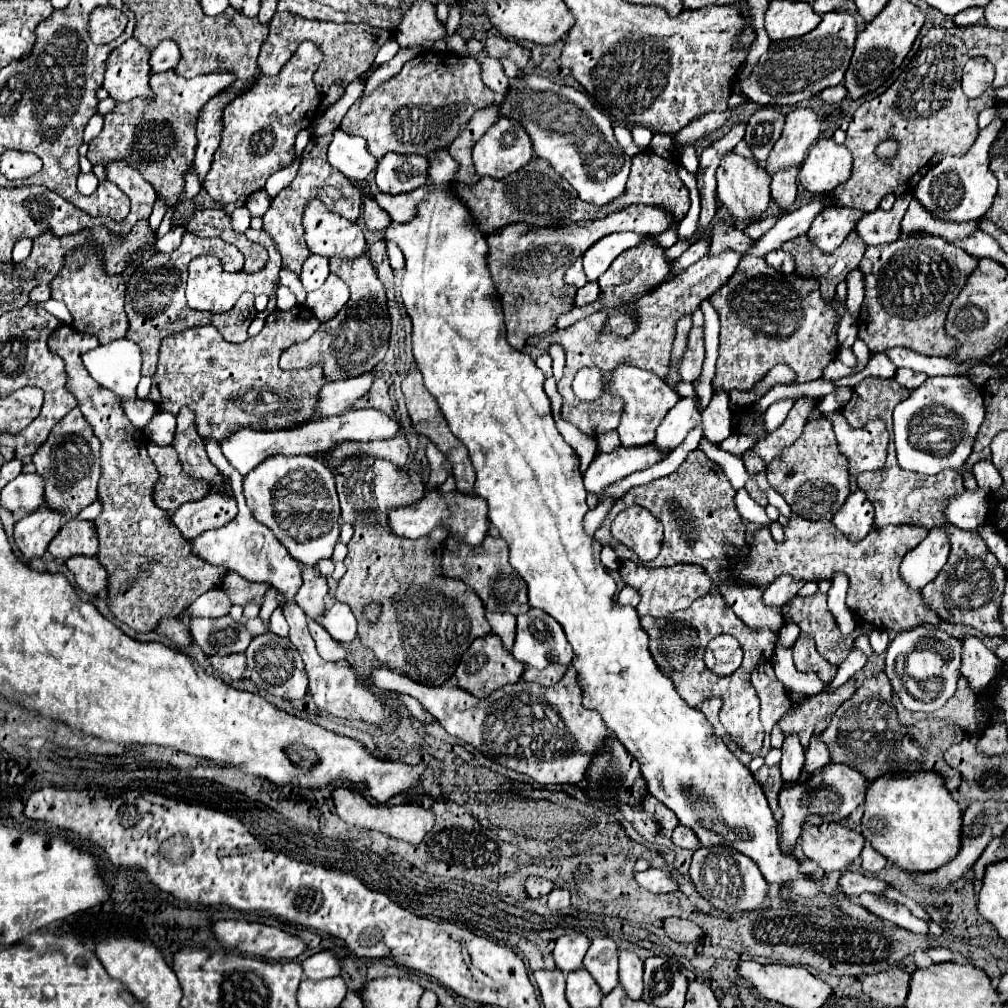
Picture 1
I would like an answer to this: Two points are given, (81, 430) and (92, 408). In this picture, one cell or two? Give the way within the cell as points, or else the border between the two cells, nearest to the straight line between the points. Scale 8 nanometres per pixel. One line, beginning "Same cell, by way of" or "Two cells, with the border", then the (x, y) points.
Two cells, with the border (77, 408), (81, 410), (83, 417), (91, 424), (95, 435), (100, 441), (98, 501)

